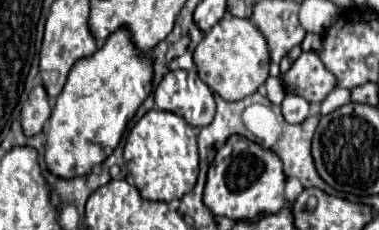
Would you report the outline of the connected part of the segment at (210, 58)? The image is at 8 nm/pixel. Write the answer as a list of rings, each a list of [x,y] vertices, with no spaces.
[[[223,17],[211,27],[193,53],[199,77],[211,87],[213,93],[227,101],[239,101],[257,91],[269,75],[269,49],[261,31],[249,21],[239,17]]]

